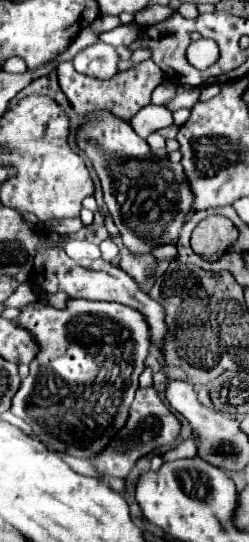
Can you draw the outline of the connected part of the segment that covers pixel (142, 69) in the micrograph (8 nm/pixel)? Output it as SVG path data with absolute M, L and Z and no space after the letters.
M151 60L139 62L135 68L119 72L107 80L83 76L71 66L71 62L61 62L61 64L57 64L55 70L59 76L59 86L61 86L63 94L67 96L69 104L73 106L73 110L79 116L87 114L91 110L111 110L113 114L119 114L121 118L127 118L127 120L131 120L143 106L147 106L151 102L151 92L157 86L157 72L161 72Z

